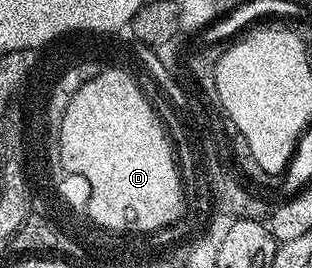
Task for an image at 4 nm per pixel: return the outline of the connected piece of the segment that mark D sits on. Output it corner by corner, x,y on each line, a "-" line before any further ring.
124,69
97,74
73,94
61,118
60,162
63,171
89,182
93,218
108,226
132,228
136,233
153,234
171,224
183,208
185,193
179,181
180,168
173,143
149,97
139,87
138,79

